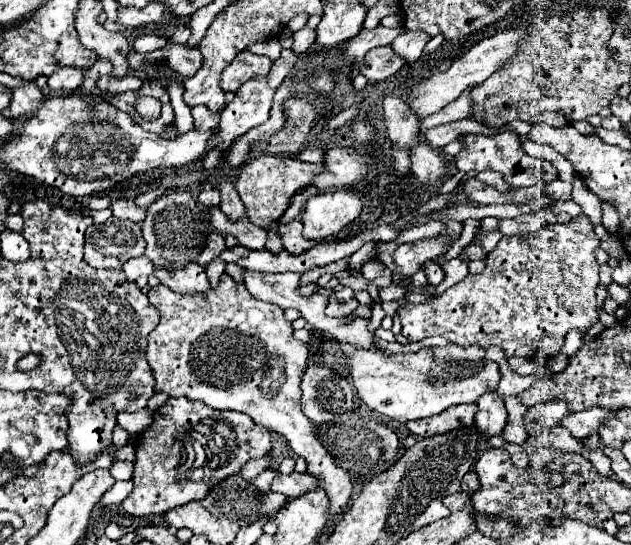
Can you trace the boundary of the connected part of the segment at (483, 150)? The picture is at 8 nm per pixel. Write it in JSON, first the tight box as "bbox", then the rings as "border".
{"bbox":[456,130,556,188],"border":[[[504,130],[492,136],[484,136],[484,134],[464,134],[460,136],[462,140],[462,150],[456,154],[456,168],[462,172],[480,172],[480,170],[494,170],[500,172],[504,176],[504,180],[514,186],[514,188],[522,188],[522,186],[534,186],[540,182],[552,182],[556,180],[556,172],[552,168],[552,164],[532,158],[528,154],[522,152],[522,146],[518,142],[518,134],[514,130]]]}

